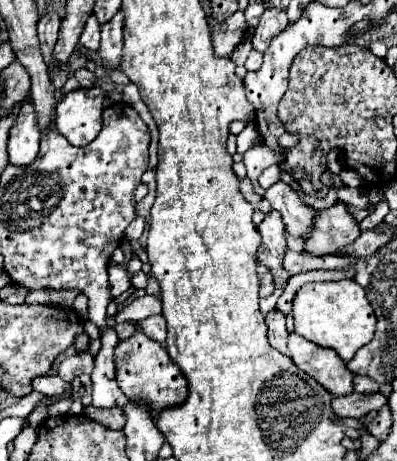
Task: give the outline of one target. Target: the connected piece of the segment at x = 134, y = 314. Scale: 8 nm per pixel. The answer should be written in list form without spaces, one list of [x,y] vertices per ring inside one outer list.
[[[141,296],[141,298],[135,298],[131,304],[125,304],[117,314],[115,314],[115,320],[121,324],[121,322],[137,322],[137,320],[143,320],[147,316],[153,316],[153,314],[159,314],[161,312],[161,300],[155,298],[155,296]]]

